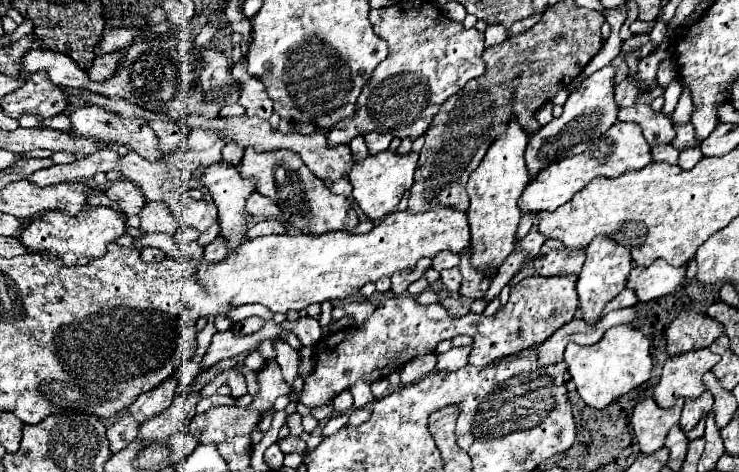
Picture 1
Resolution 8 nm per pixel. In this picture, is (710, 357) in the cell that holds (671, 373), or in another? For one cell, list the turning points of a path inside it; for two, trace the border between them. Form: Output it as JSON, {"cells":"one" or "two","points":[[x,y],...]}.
{"cells":"one","points":[[689,366]]}

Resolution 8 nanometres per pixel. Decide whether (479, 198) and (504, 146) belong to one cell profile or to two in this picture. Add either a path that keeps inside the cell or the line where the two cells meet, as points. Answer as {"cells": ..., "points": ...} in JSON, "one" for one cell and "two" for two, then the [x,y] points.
{"cells":"one","points":[[487,194],[499,160]]}

